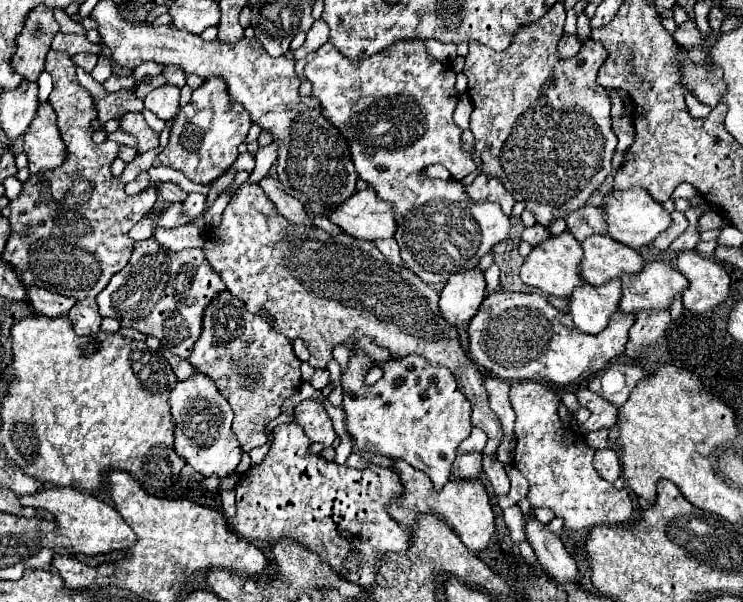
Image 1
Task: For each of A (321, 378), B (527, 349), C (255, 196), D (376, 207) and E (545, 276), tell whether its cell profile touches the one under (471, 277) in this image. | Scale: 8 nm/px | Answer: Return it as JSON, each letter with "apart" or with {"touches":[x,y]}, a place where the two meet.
{"A":"apart","B":{"touches":[478,309]},"C":{"touches":[442,317]},"D":"apart","E":"apart"}

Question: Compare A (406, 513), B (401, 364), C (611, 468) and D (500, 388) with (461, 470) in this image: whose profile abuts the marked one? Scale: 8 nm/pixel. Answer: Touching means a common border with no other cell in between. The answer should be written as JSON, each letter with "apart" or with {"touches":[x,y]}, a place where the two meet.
{"A":{"touches":[465,479]},"B":{"touches":[452,465]},"C":"apart","D":"apart"}

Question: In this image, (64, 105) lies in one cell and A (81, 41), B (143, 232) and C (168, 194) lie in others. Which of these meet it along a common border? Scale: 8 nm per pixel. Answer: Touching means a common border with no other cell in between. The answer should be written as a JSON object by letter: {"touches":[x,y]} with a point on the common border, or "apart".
{"A":{"touches":[61,51]},"B":{"touches":[133,226]},"C":{"touches":[155,191]}}

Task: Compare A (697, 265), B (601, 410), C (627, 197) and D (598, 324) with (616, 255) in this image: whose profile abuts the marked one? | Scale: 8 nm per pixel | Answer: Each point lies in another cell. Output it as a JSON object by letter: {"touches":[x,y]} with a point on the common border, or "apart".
{"A":"apart","B":"apart","C":{"touches":[621,242]},"D":{"touches":[603,284]}}

